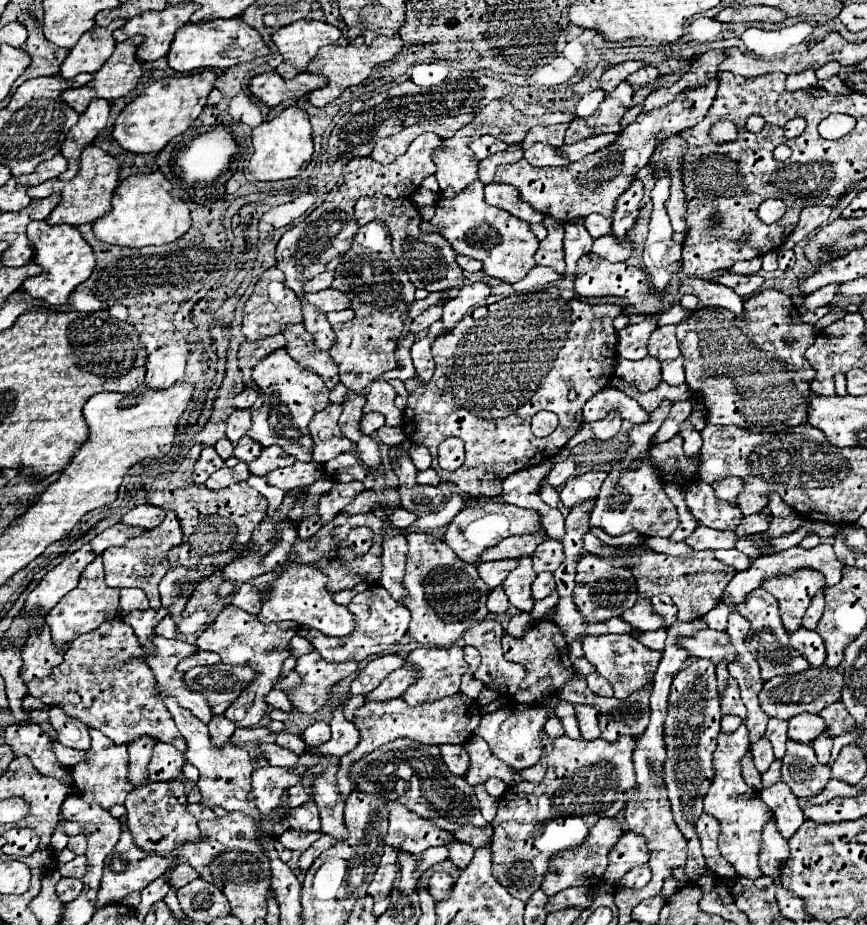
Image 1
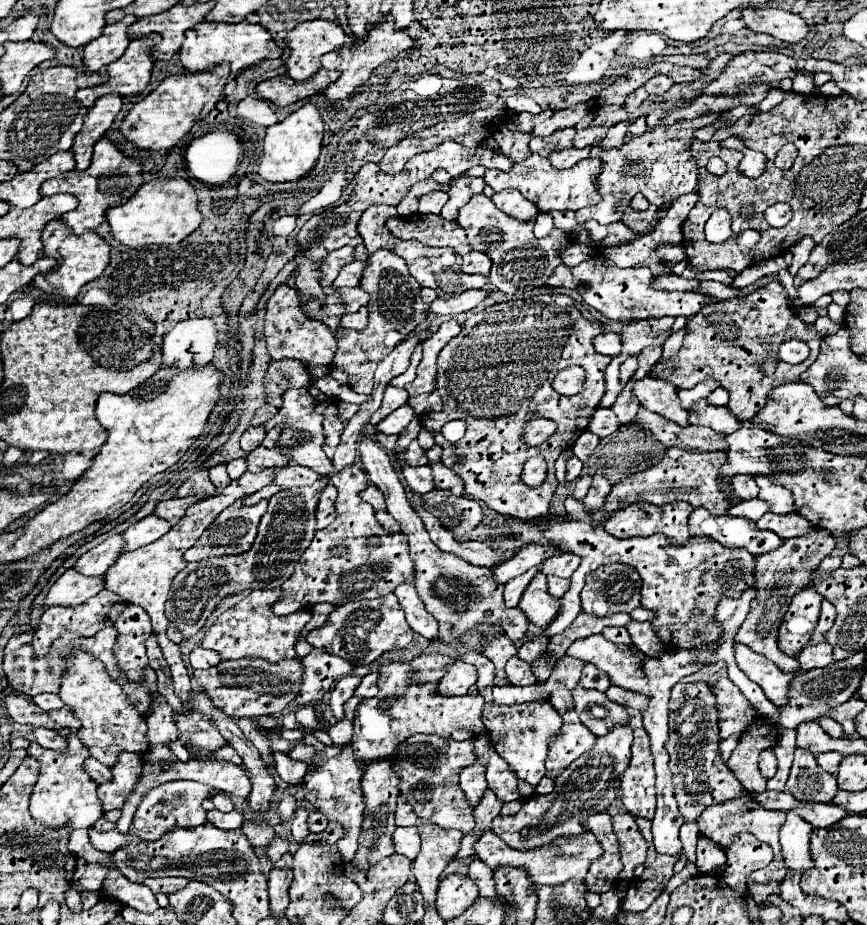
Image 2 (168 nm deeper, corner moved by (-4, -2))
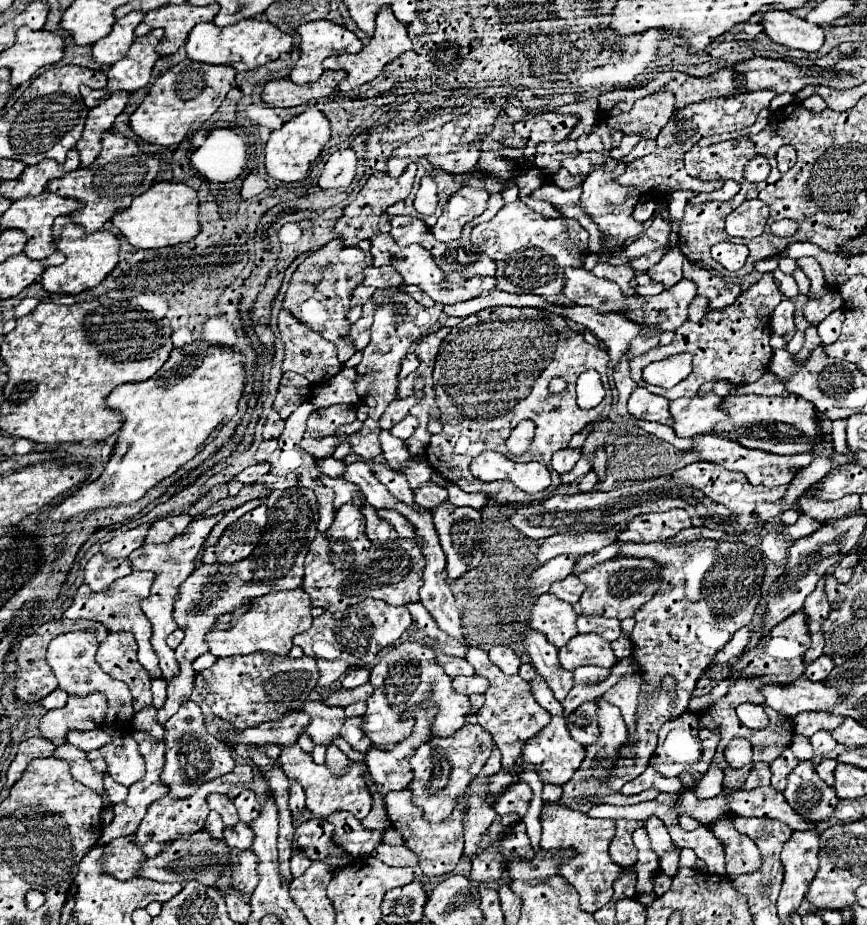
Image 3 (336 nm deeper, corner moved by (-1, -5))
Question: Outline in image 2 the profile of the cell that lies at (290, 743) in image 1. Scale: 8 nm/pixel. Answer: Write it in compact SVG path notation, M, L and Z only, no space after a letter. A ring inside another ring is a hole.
M275 752L273 758L275 758L275 770L283 782L293 784L293 786L299 786L303 782L307 764L299 764L299 760L291 760L291 756L283 752Z

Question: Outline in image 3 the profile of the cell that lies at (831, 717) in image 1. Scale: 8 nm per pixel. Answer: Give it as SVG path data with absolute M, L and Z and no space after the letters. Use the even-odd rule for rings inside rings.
M818 731L818 733L814 733L810 737L810 743L812 743L812 747L814 747L814 751L816 751L818 757L828 755L836 747L836 741L832 739L830 731Z

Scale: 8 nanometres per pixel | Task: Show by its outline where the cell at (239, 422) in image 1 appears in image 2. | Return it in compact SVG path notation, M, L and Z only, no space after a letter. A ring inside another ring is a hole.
M259 426L259 428L249 428L249 430L241 436L241 448L243 448L245 452L251 452L251 450L255 450L255 448L263 442L263 438L265 438L265 428L263 428L263 426Z

